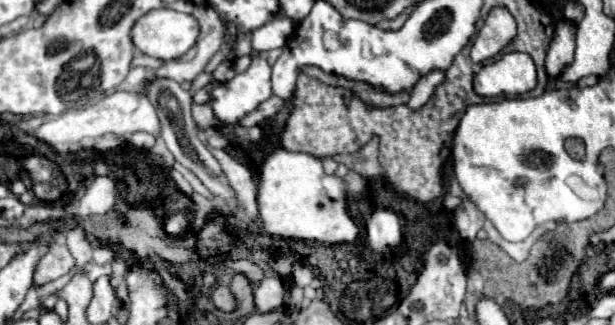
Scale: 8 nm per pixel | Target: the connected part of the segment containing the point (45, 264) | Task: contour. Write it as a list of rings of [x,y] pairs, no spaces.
[[[53,244],[51,250],[39,260],[39,266],[35,270],[35,284],[45,284],[49,280],[55,280],[63,274],[67,274],[75,266],[75,260],[65,244]]]

